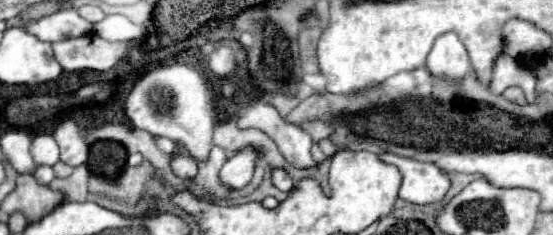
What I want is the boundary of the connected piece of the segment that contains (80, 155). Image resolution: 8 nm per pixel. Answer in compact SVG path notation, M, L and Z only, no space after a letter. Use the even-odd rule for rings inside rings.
M63 120L57 124L53 138L61 148L61 160L69 166L81 166L89 158L89 146L83 140L79 126L73 120Z

